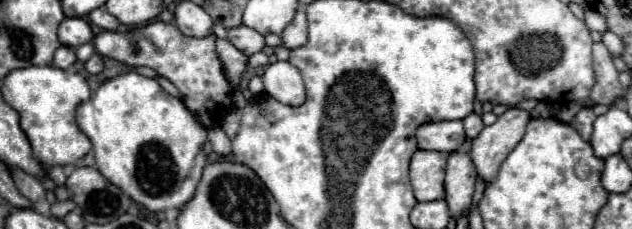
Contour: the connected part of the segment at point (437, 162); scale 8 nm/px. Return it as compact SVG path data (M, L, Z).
M417 150L409 164L409 176L413 166L413 192L419 202L445 198L443 178L445 178L445 162L447 156L443 152L427 152Z

